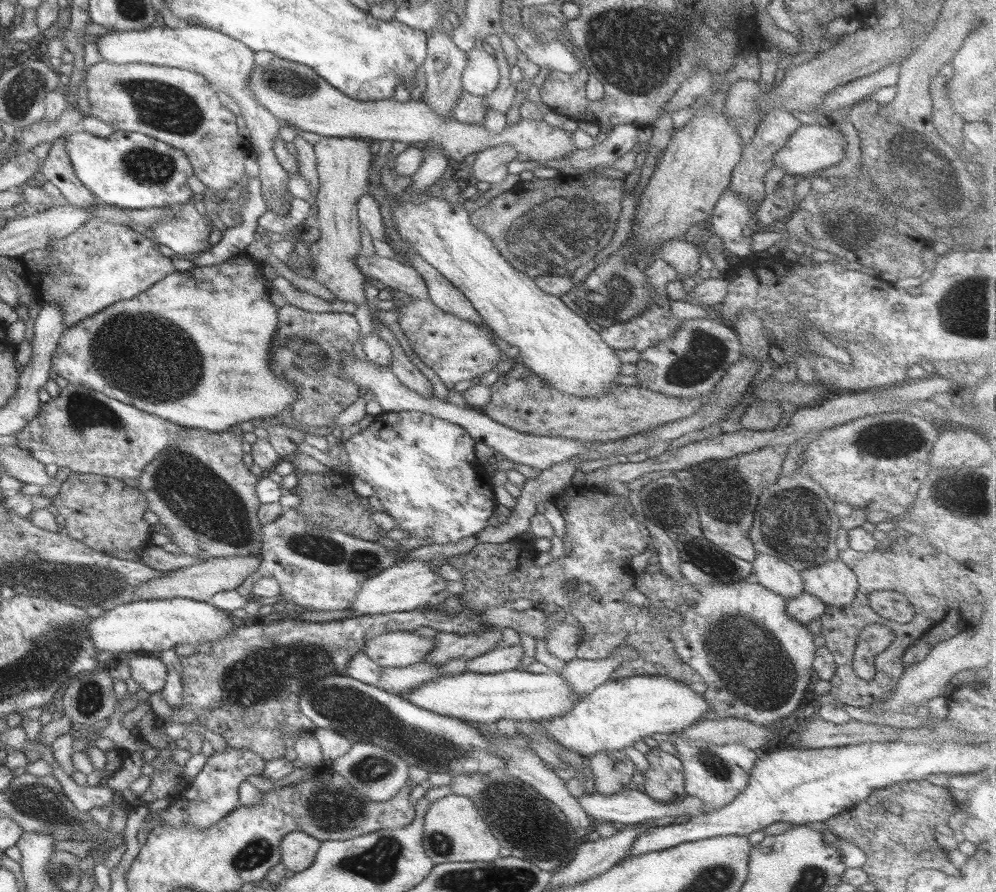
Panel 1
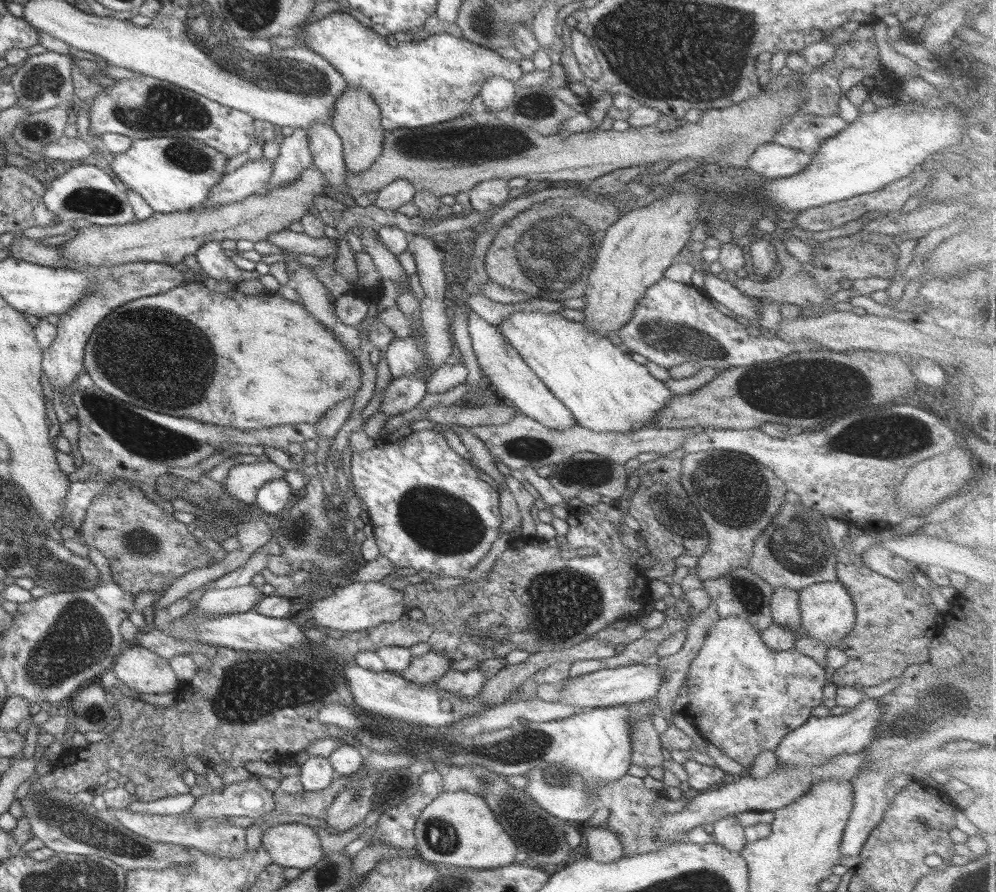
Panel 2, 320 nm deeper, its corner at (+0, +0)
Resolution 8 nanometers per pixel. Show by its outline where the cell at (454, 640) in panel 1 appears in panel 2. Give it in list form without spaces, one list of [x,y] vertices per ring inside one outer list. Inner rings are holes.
[[[432,650],[418,657],[412,657],[410,663],[400,675],[413,684],[431,685],[445,671],[449,670],[449,660],[446,656]]]

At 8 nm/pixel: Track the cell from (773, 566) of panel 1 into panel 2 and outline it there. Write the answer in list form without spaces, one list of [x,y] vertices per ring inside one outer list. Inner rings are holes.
[[[777,586],[772,591],[769,601],[771,621],[789,631],[799,629],[800,614],[797,601],[798,594],[794,590]]]

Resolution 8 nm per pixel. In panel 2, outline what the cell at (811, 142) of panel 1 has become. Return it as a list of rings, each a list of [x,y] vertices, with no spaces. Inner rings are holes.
[[[765,143],[757,146],[746,162],[746,167],[767,179],[778,179],[797,174],[810,156],[791,148],[777,144]]]

